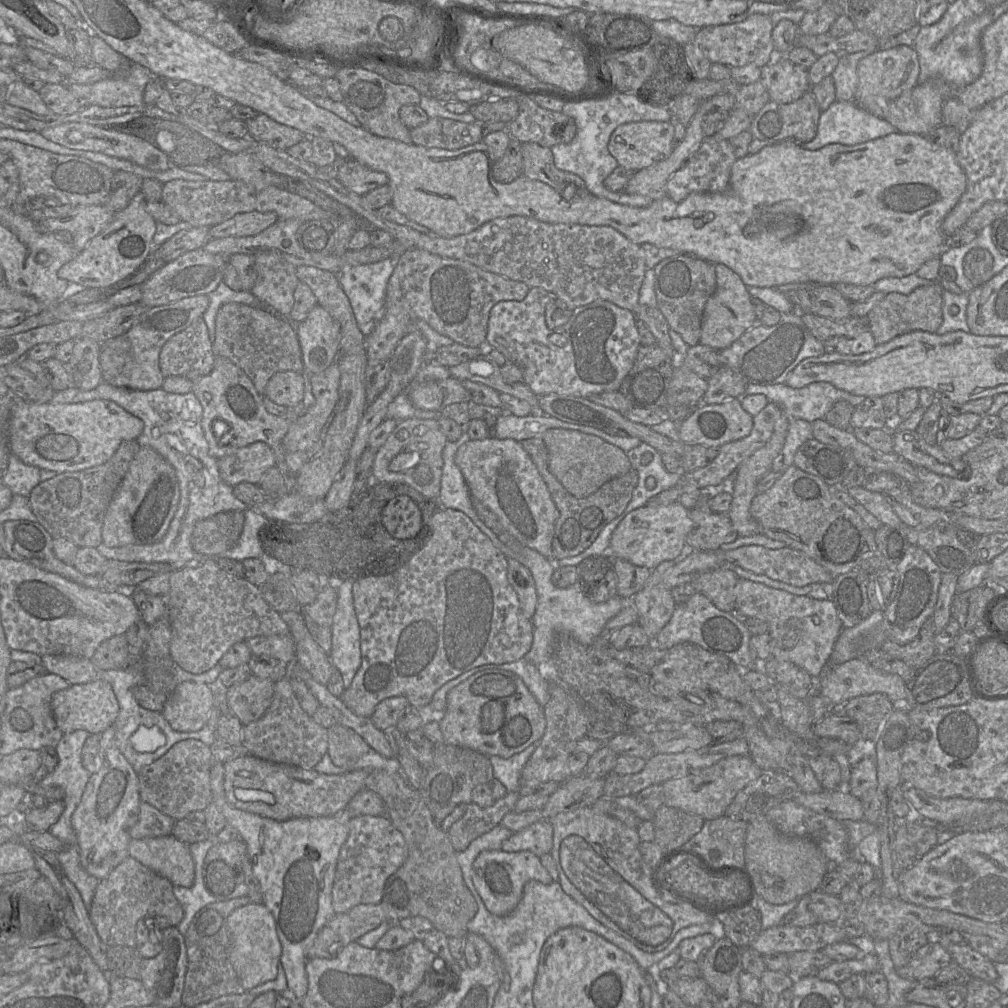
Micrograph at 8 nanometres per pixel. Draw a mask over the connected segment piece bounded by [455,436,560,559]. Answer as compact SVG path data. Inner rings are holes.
M491 436L482 440L470 439L456 451L455 463L463 474L472 498L478 499L492 511L504 528L522 545L536 550L547 559L552 558L552 538L560 513L537 466L520 442Z

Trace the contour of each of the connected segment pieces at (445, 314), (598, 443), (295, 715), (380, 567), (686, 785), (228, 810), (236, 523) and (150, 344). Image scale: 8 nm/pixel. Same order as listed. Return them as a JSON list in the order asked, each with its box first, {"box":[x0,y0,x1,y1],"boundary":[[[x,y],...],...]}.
[{"box":[385,248,530,347],"boundary":[[[411,248],[395,259],[385,294],[385,310],[399,314],[408,312],[412,322],[422,319],[438,333],[454,342],[477,347],[486,340],[490,310],[500,301],[522,301],[530,287],[487,271],[470,262]]]},{"box":[543,429,632,498],"boundary":[[[548,429],[543,441],[549,454],[549,469],[565,489],[576,498],[586,498],[608,481],[623,476],[632,467],[621,448],[602,438],[578,430]]]},{"box":[242,678,328,769],"boundary":[[[291,678],[275,682],[274,696],[267,712],[257,721],[243,727],[242,746],[248,755],[276,764],[285,764],[303,769],[314,769],[328,750],[328,729],[317,724],[301,707],[291,685]]]},{"box":[259,482,442,583],"boundary":[[[371,482],[371,483],[370,483],[370,484],[369,484],[369,485],[368,485],[368,486],[367,486],[367,487],[366,487],[366,488],[365,488],[365,489],[364,489],[364,490],[362,490],[362,491],[361,491],[361,492],[357,492],[357,493],[355,493],[355,494],[354,494],[354,495],[353,495],[353,496],[352,496],[352,498],[351,498],[351,500],[350,500],[350,501],[349,501],[349,502],[348,502],[348,503],[347,503],[347,504],[346,504],[346,505],[345,505],[345,506],[343,506],[343,507],[342,507],[342,508],[340,508],[340,509],[338,509],[338,510],[336,510],[336,511],[332,511],[332,512],[328,512],[328,513],[327,513],[327,514],[326,514],[326,515],[325,515],[325,516],[324,516],[324,517],[323,517],[323,518],[321,518],[321,519],[320,519],[320,520],[318,520],[318,521],[316,521],[316,522],[312,522],[312,523],[285,523],[285,525],[284,525],[284,533],[283,533],[283,534],[278,534],[278,533],[277,533],[277,531],[276,531],[276,529],[275,529],[275,528],[274,528],[274,526],[273,526],[273,523],[272,523],[272,521],[270,521],[270,522],[269,522],[269,523],[267,523],[267,524],[268,524],[268,525],[270,525],[270,524],[272,524],[272,529],[271,529],[271,530],[274,530],[274,543],[269,543],[269,542],[266,542],[266,541],[264,541],[264,539],[265,539],[265,537],[266,537],[266,536],[267,536],[267,535],[268,535],[268,534],[269,534],[269,533],[268,533],[268,531],[267,531],[267,532],[266,532],[266,533],[265,533],[265,534],[262,534],[262,531],[261,531],[261,533],[260,533],[260,536],[259,536],[259,542],[260,542],[260,545],[261,545],[261,547],[262,547],[262,548],[263,548],[263,550],[266,550],[266,551],[268,551],[268,550],[270,550],[270,551],[272,551],[272,552],[273,552],[273,554],[274,554],[274,557],[275,557],[275,558],[276,558],[276,559],[277,559],[277,560],[278,560],[278,561],[279,561],[279,562],[280,562],[280,563],[282,563],[282,564],[283,564],[283,569],[286,569],[286,570],[288,570],[288,571],[297,571],[297,570],[309,570],[309,571],[311,571],[311,572],[314,572],[314,573],[316,573],[316,574],[318,574],[318,575],[320,575],[320,576],[326,576],[326,577],[328,577],[328,578],[330,578],[330,579],[339,579],[339,580],[346,580],[346,581],[350,581],[350,582],[352,582],[352,583],[353,583],[353,582],[354,582],[354,581],[356,581],[356,580],[360,580],[360,579],[363,579],[363,578],[367,578],[367,577],[373,577],[373,576],[387,576],[387,575],[390,575],[390,574],[392,574],[392,573],[394,573],[394,572],[396,572],[396,571],[398,571],[398,570],[399,570],[399,569],[400,569],[400,568],[402,568],[402,567],[403,567],[403,566],[404,566],[404,565],[405,565],[405,564],[406,564],[406,563],[407,563],[407,562],[408,562],[408,561],[409,561],[409,560],[410,560],[410,559],[411,559],[411,558],[412,558],[412,557],[413,557],[413,556],[414,556],[414,555],[415,555],[415,554],[416,554],[416,553],[417,553],[417,552],[419,552],[419,551],[420,551],[420,550],[421,550],[421,549],[422,549],[422,548],[423,548],[423,547],[424,547],[424,545],[425,545],[425,543],[426,543],[426,542],[427,542],[427,541],[428,541],[428,523],[429,523],[429,521],[430,521],[430,519],[431,519],[431,517],[432,517],[432,516],[433,516],[433,515],[434,515],[434,514],[435,514],[435,513],[436,513],[436,512],[437,512],[437,511],[438,511],[438,510],[442,510],[442,509],[441,509],[441,508],[439,508],[439,504],[438,504],[438,500],[437,500],[437,499],[433,499],[433,498],[429,498],[429,497],[426,497],[426,496],[424,496],[424,495],[422,495],[422,494],[421,494],[421,493],[419,493],[419,492],[418,492],[418,491],[416,491],[416,490],[415,490],[415,489],[413,489],[413,488],[412,488],[412,487],[410,487],[410,486],[409,486],[409,485],[407,485],[407,484],[402,484],[402,483],[396,483],[396,482]]]},{"box":[662,755,762,820],"boundary":[[[749,755],[726,757],[709,767],[699,768],[685,776],[665,781],[662,784],[663,804],[700,816],[704,820],[713,820],[724,815],[736,794],[757,779],[762,772]]]},{"box":[211,762,351,1000],"boundary":[[[214,762],[211,767],[212,803],[214,803],[227,823],[238,832],[245,843],[252,871],[259,881],[263,904],[269,909],[275,920],[276,932],[281,943],[280,965],[283,968],[288,989],[296,1000],[304,997],[308,988],[306,974],[307,952],[318,932],[336,914],[332,907],[332,887],[341,847],[349,836],[351,813],[345,809],[336,815],[327,817],[303,817],[285,821],[276,821],[257,814],[240,810],[232,806],[224,790],[224,763]]]},{"box":[191,511,245,557],"boundary":[[[244,511],[217,513],[196,523],[191,543],[199,557],[213,557],[233,549],[239,542],[245,522]]]},{"box":[112,294,209,390],"boundary":[[[201,294],[147,309],[126,332],[131,344],[130,356],[127,357],[121,373],[112,380],[112,385],[134,390],[161,388],[164,376],[159,367],[159,355],[163,345],[173,335],[186,329],[197,318],[202,317],[208,305],[209,296]]]}]

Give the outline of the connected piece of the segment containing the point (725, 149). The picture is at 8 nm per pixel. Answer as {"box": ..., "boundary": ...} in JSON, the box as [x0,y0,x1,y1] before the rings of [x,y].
{"box":[666,137,737,202],"boundary":[[[706,137],[700,148],[676,171],[666,184],[670,199],[682,202],[693,193],[723,193],[729,188],[730,175],[737,158],[729,140]]]}

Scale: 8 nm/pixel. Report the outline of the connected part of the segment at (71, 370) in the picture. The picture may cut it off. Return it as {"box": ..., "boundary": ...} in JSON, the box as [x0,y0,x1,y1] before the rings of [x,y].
{"box":[64,337,102,391],"boundary":[[[82,337],[73,341],[71,358],[64,364],[70,387],[83,391],[92,390],[102,382],[99,364],[100,343]]]}

